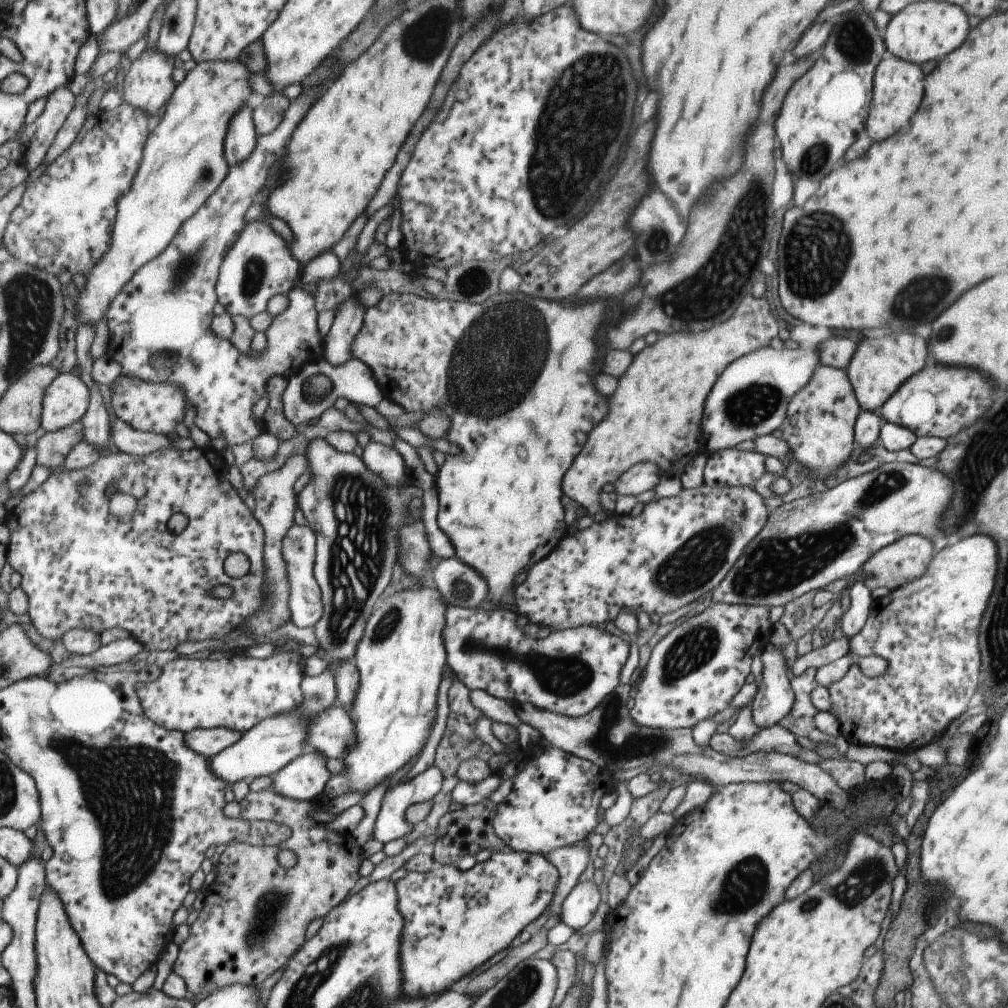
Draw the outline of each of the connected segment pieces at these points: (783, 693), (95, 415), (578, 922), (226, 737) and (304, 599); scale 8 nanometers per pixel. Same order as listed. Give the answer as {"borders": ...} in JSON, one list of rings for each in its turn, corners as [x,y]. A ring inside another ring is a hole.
{"borders":[[[[768,643],[760,653],[764,663],[762,684],[751,702],[752,719],[760,729],[781,722],[782,718],[790,714],[795,702],[783,648]]],[[[92,384],[88,411],[81,419],[83,424],[83,441],[96,446],[101,452],[106,452],[111,436],[111,422],[106,404],[98,389],[98,384]]],[[[599,877],[596,880],[578,882],[564,900],[561,922],[575,932],[592,920],[601,904],[599,882]]],[[[200,728],[184,733],[186,746],[192,752],[202,754],[202,757],[206,759],[210,759],[224,748],[236,744],[240,738],[242,738],[242,732],[228,730],[228,728],[212,728],[212,730]]],[[[294,524],[282,543],[282,555],[286,560],[289,583],[289,606],[292,623],[299,628],[312,628],[321,619],[324,613],[324,604],[321,591],[314,579],[313,567],[315,558],[316,534],[309,525]]]]}

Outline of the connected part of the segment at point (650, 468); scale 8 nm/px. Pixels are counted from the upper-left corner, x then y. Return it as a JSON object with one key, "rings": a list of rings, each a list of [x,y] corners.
{"rings":[[[642,462],[632,466],[613,483],[616,494],[638,496],[648,490],[654,490],[660,480],[659,469],[658,464],[652,462]]]}

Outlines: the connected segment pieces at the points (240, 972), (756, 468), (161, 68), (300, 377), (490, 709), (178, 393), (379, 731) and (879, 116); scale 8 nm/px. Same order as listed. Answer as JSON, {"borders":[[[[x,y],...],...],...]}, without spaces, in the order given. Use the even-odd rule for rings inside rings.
{"borders":[[[[265,789],[250,793],[240,802],[240,818],[246,822],[270,821],[288,828],[287,840],[279,846],[255,846],[248,842],[230,842],[220,856],[216,879],[204,890],[204,906],[190,926],[186,942],[179,947],[173,973],[185,983],[188,993],[193,995],[212,994],[232,984],[244,986],[261,985],[282,968],[306,943],[308,926],[317,918],[326,917],[356,886],[358,870],[362,861],[362,846],[350,834],[338,834],[322,828],[310,814],[316,807],[314,800],[292,800]],[[290,850],[296,856],[292,868],[283,868],[278,863],[278,853]]],[[[734,447],[716,452],[707,458],[703,473],[703,484],[710,486],[710,488],[730,486],[754,488],[756,482],[766,474],[767,469],[765,468],[764,460],[766,460],[766,457],[760,452],[747,452]]],[[[148,48],[144,50],[132,63],[129,70],[121,78],[120,95],[123,101],[134,108],[140,108],[146,112],[153,120],[156,120],[158,110],[168,103],[174,93],[175,86],[172,80],[172,71],[174,68],[174,56],[164,56],[158,48]]],[[[322,356],[316,361],[304,364],[304,367],[288,380],[282,396],[282,410],[285,418],[299,427],[302,424],[313,423],[328,408],[333,407],[340,397],[348,399],[350,403],[374,408],[384,398],[370,368],[364,362],[352,358],[342,366],[330,366]]],[[[480,689],[470,690],[470,700],[492,722],[497,721],[510,724],[516,729],[520,726],[513,704],[490,696],[488,692]]],[[[118,376],[111,384],[112,405],[116,415],[134,430],[175,436],[178,422],[182,422],[186,410],[186,396],[178,384],[168,382],[144,382],[136,376]]],[[[432,583],[428,586],[408,586],[392,596],[384,596],[373,610],[364,634],[354,652],[354,664],[360,674],[358,692],[348,710],[354,720],[356,742],[342,758],[345,771],[338,775],[332,774],[326,782],[324,793],[331,799],[347,793],[368,794],[376,784],[392,776],[409,761],[420,756],[434,728],[438,691],[446,669],[444,638],[442,628],[446,622],[446,606],[438,588]]],[[[890,51],[884,53],[878,64],[873,78],[873,99],[869,108],[869,115],[865,120],[866,132],[874,142],[880,142],[900,128],[904,128],[912,114],[918,110],[924,98],[924,71],[913,62],[895,57]]]]}

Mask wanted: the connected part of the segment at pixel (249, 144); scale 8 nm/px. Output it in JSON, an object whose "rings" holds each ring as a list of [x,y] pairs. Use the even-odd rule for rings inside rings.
{"rings":[[[247,104],[234,114],[228,124],[224,142],[224,157],[229,166],[240,164],[250,158],[256,145],[256,132],[253,122],[253,109]]]}

